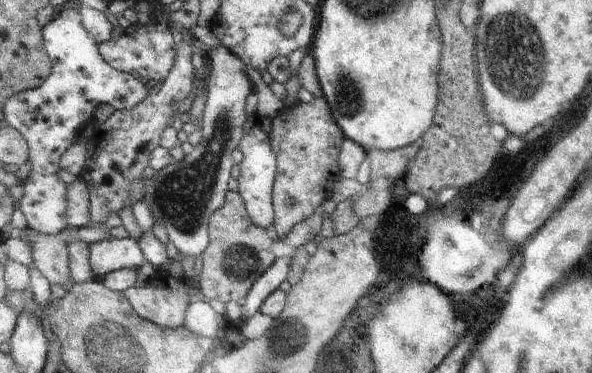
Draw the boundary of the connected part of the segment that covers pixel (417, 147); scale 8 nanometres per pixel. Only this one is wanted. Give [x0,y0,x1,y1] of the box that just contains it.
[368,141,424,181]

